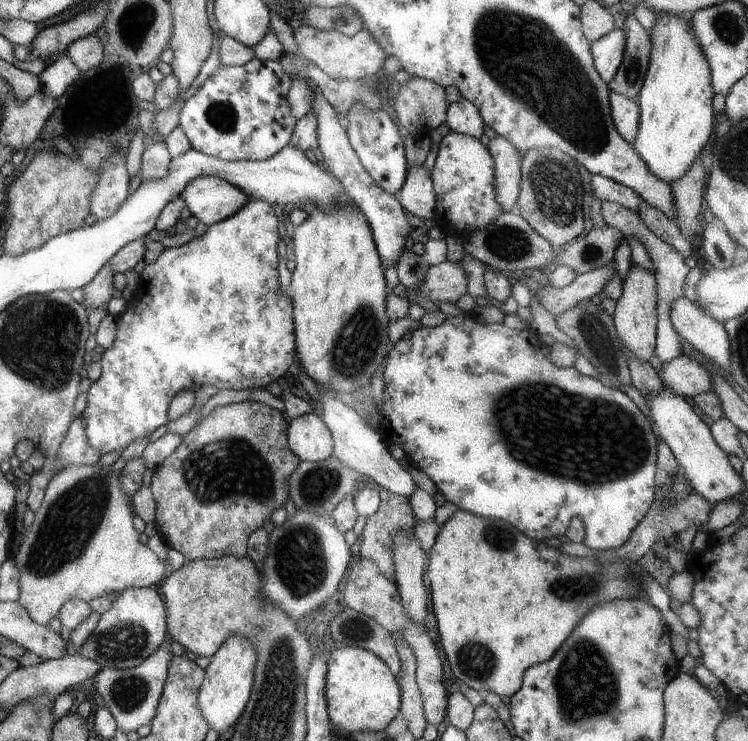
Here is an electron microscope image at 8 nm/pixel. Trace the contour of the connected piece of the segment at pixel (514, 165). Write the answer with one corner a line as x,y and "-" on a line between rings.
496,135
487,145
495,160
495,191
504,212
516,211
516,199
520,192
520,152
509,140

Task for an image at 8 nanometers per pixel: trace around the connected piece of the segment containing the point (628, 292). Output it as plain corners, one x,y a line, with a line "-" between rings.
632,263
623,280
623,291
617,300
613,319
624,346
643,361
649,362
655,354
658,311
657,280
654,272

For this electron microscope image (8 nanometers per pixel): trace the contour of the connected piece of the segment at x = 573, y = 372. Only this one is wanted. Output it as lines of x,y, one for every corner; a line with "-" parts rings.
467,316
449,317
436,327
420,327
411,338
400,338
391,347
383,367
384,393
383,406
378,426
384,441
390,441
401,446
414,467
423,470
438,488
440,501
453,502
460,509
486,516
486,518
502,518
516,526
520,532
530,536
532,540
556,538
564,536
570,526
570,520
578,516
586,526
584,544
598,552
622,546
644,515
651,509
656,497
656,468
658,438
647,416
638,408
630,397
618,388
604,382
593,373
582,374
577,368
558,368
549,360
546,348
543,346
540,334
529,328
519,331
511,329
504,323
487,324
476,322

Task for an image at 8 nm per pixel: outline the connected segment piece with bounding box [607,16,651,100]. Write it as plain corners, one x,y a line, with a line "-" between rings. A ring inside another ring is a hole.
628,16
625,25
623,61
607,85
611,91
636,100
650,66
651,32
644,29
634,16

